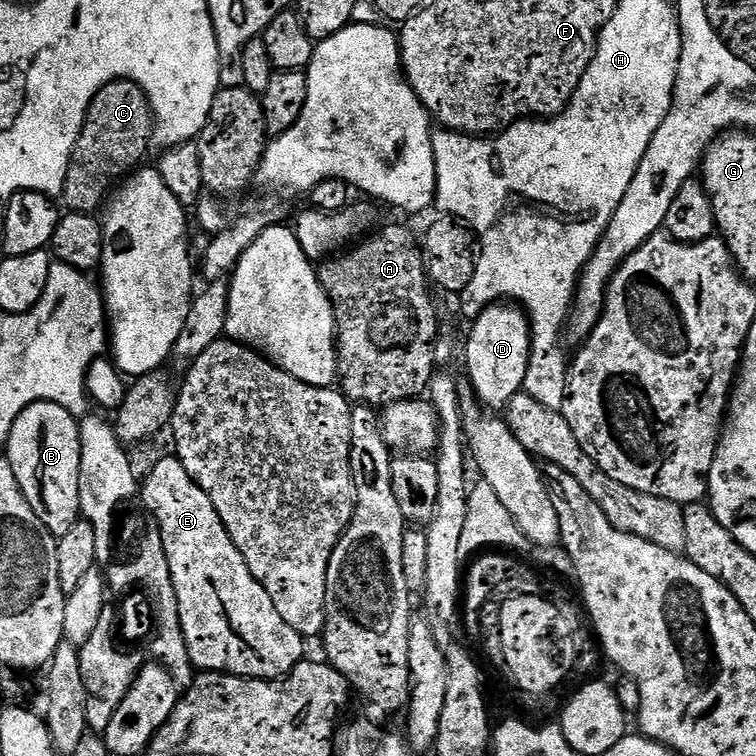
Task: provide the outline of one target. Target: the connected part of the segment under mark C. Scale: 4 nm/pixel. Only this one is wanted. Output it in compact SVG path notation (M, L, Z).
M135 80L109 82L92 99L84 125L80 128L76 148L72 151L62 193L62 200L69 204L67 207L73 212L95 213L95 208L105 203L113 185L127 177L141 163L139 160L147 154L148 144L150 148L153 140L154 121L148 95L136 85Z

